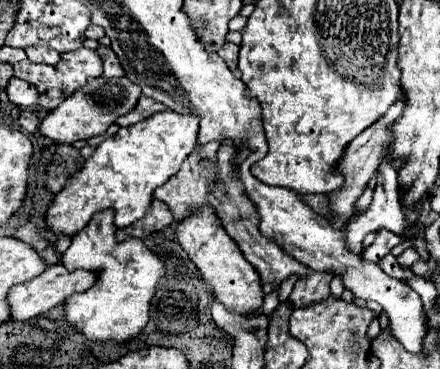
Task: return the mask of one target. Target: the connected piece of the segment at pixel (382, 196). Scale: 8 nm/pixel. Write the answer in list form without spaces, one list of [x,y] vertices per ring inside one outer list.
[[[381,160],[379,164],[379,174],[377,174],[377,184],[375,184],[375,194],[371,208],[365,210],[365,228],[367,230],[391,230],[393,234],[403,236],[407,232],[407,222],[405,214],[399,208],[399,182],[397,182],[397,172],[393,170],[391,162]]]

